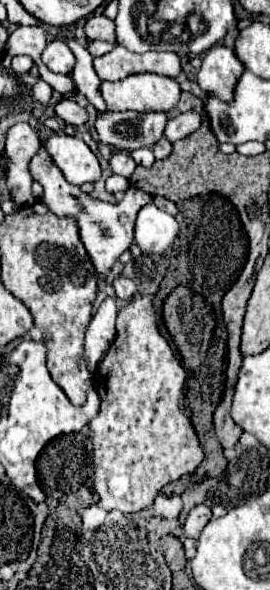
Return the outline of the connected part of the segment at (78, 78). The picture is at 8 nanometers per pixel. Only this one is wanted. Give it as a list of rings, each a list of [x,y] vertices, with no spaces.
[[[60,36],[60,40],[66,42],[70,46],[70,50],[74,52],[74,56],[76,56],[76,66],[72,70],[72,74],[74,74],[72,80],[78,86],[78,90],[86,96],[86,100],[88,100],[88,104],[92,108],[96,108],[98,112],[110,112],[106,108],[106,102],[102,100],[100,80],[98,80],[98,76],[96,76],[96,72],[92,68],[92,56],[90,56],[90,52],[82,44],[78,44],[74,38]]]

